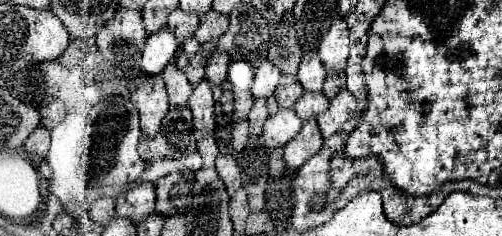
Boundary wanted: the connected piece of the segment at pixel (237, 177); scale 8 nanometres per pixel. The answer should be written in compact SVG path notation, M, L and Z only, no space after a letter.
M219 156L217 158L217 172L225 182L229 194L233 194L241 186L241 170L233 156Z

